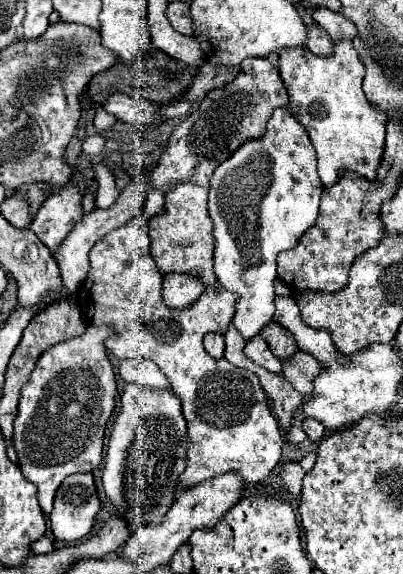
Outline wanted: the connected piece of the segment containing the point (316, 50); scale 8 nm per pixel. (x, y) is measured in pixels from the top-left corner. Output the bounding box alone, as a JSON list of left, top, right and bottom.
[308,25,332,57]

